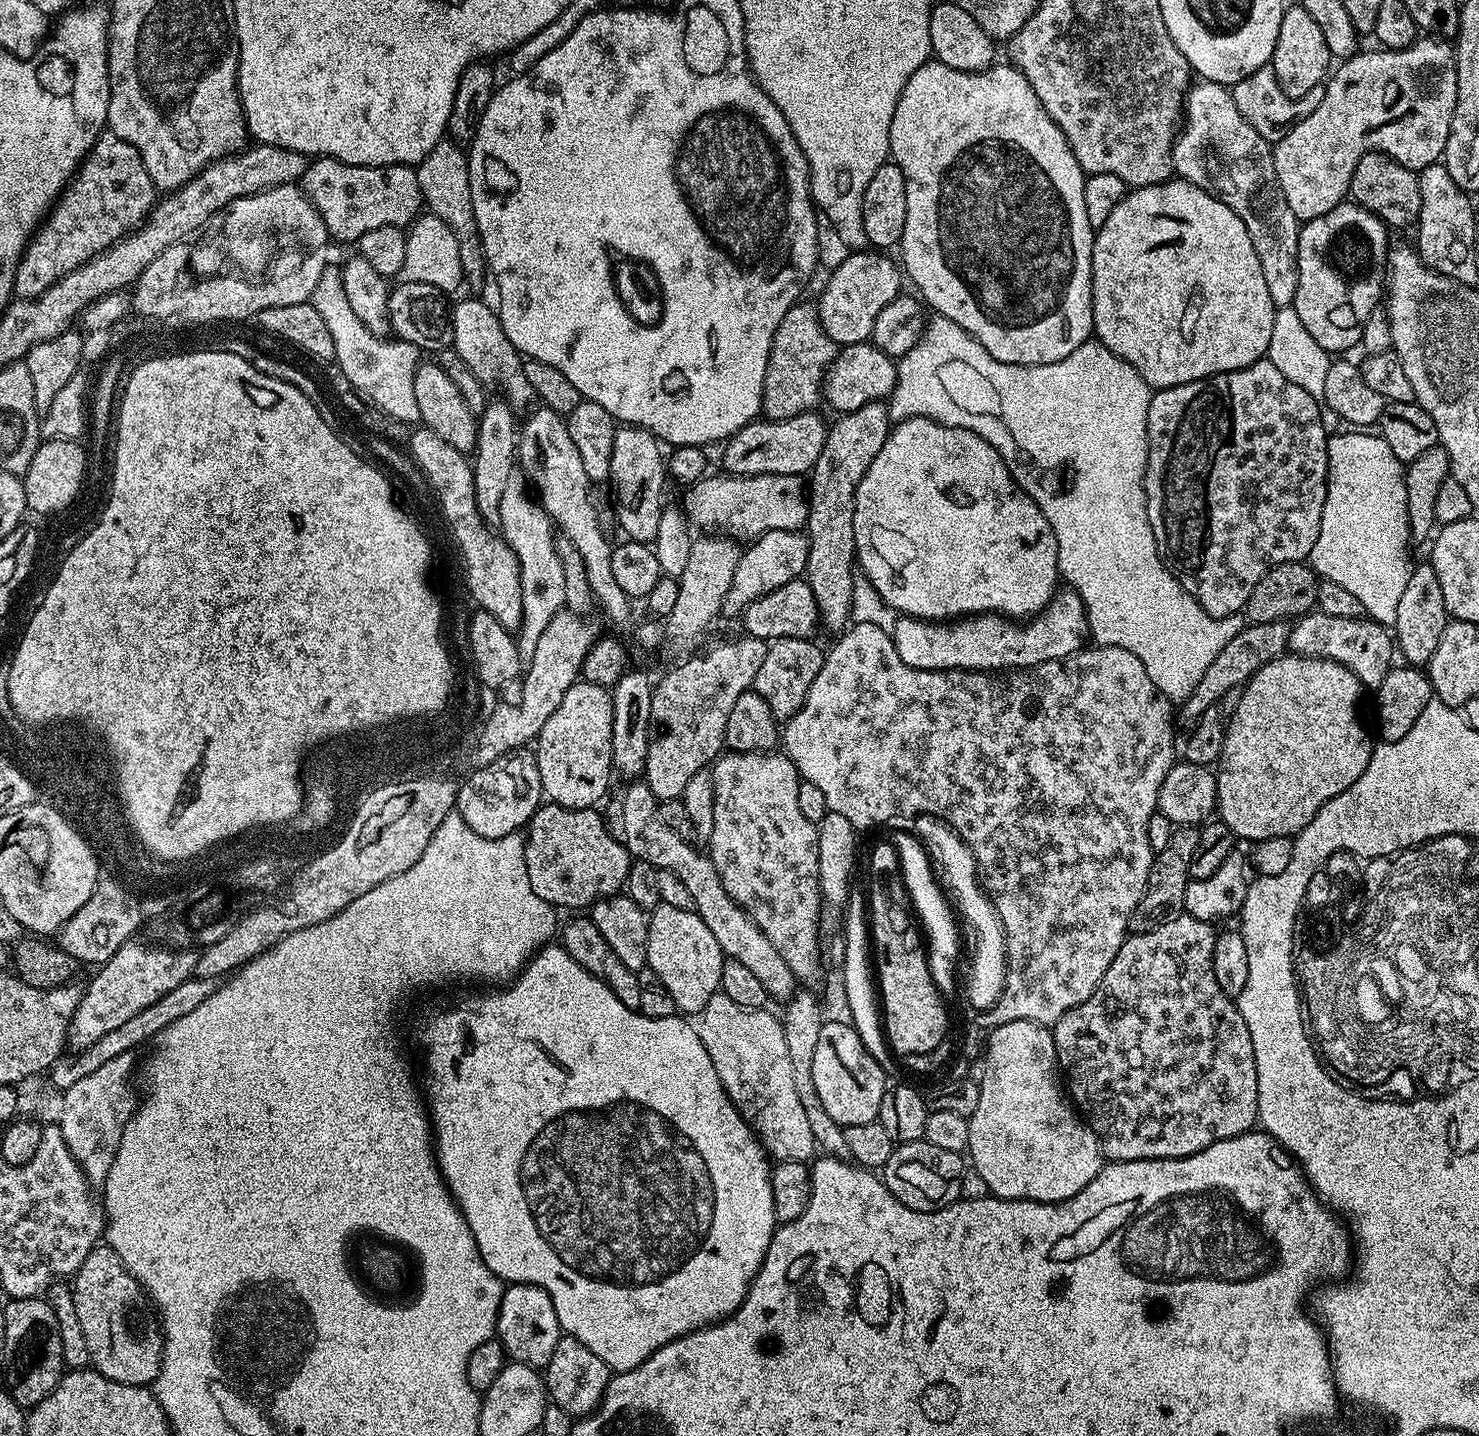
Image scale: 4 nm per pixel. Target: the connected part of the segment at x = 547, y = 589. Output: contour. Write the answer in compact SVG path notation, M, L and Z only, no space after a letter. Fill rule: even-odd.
M513 471L510 482L506 482L506 490L502 493L498 532L518 558L518 570L522 578L522 622L518 643L521 657L530 658L546 626L550 626L550 622L565 607L566 578L562 574L564 567L556 549L557 529L539 499L530 491L523 471Z

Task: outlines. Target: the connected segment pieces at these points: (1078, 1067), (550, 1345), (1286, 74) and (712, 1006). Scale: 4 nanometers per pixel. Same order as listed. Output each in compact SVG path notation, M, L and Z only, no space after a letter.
M1181 914L1154 930L1129 935L1118 954L1114 954L1114 962L1110 962L1106 974L1102 974L1102 982L1098 982L1094 994L1090 994L1086 1002L1074 1006L1074 1010L1062 1014L1060 1021L1051 1025L1056 1047L1056 1063L1066 1081L1067 1095L1092 1133L1100 1139L1100 1150L1109 1161L1186 1158L1190 1154L1206 1150L1206 1146L1216 1140L1229 1140L1257 1127L1258 1070L1254 1062L1254 1042L1250 1042L1250 1030L1236 1008L1235 999L1222 994L1222 986L1218 986L1218 978L1214 978L1214 942L1218 932L1212 928L1215 927L1207 920Z
M508 1284L500 1299L500 1309L496 1315L495 1339L504 1347L505 1353L517 1364L529 1364L542 1370L554 1354L561 1338L558 1314L554 1314L554 1302L546 1290L536 1284Z
M1302 6L1285 7L1282 26L1278 26L1278 42L1270 61L1278 78L1278 86L1282 86L1290 98L1302 100L1314 90L1314 86L1325 83L1333 64L1334 57L1326 46L1326 38L1318 22L1314 22L1314 18L1310 18Z
M719 991L698 1013L698 1031L730 1102L752 1127L769 1157L776 1162L808 1162L817 1155L818 1145L794 1087L794 1070L790 1067L781 1017L768 1011L767 1007L738 1006Z

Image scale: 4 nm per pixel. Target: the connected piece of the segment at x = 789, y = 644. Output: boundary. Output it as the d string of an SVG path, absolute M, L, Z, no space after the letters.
M778 638L768 644L766 658L762 658L762 666L758 666L754 690L762 694L777 722L787 722L791 716L798 714L802 702L806 702L806 694L810 694L810 686L814 686L814 678L818 678L818 670L822 670L826 652L823 647L820 649L816 642L812 638Z

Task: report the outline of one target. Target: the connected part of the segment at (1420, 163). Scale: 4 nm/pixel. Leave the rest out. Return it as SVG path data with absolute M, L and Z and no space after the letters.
M1420 38L1405 48L1376 50L1380 52L1360 50L1354 56L1341 59L1327 77L1322 103L1275 141L1274 174L1278 174L1278 186L1282 186L1282 194L1286 194L1286 202L1297 220L1322 218L1322 214L1330 214L1334 206L1345 203L1354 178L1354 166L1358 166L1362 154L1384 152L1413 170L1435 164L1443 157L1446 138L1450 138L1450 118L1454 118L1458 98L1456 49L1447 39L1428 39L1432 40Z

